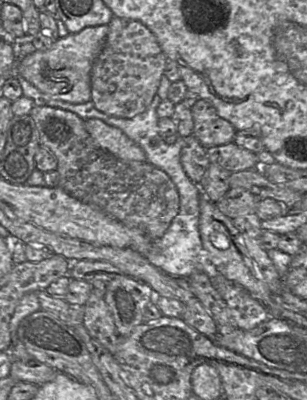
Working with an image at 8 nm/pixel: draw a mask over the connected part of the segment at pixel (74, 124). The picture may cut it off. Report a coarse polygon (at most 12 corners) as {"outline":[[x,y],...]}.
{"outline":[[35,105],[59,188],[153,242],[179,212],[163,170],[100,148],[73,112]]}

